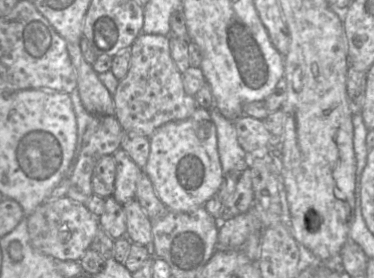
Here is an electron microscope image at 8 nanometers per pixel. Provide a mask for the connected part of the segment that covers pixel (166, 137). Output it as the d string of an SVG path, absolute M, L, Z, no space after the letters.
M197 107L192 116L158 127L150 137L150 153L143 172L169 211L191 212L215 196L223 181L216 126L208 110Z

